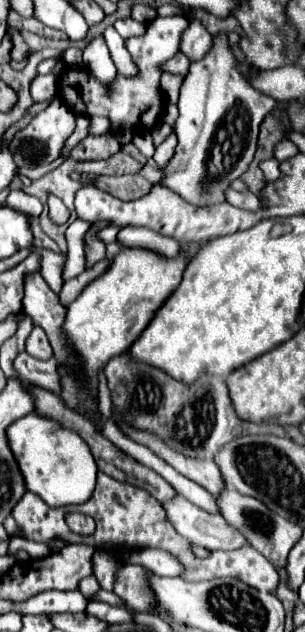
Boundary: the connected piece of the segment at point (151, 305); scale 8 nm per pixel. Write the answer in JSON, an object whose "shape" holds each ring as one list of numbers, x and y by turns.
{"shape":[[122,248,120,254,110,262,104,274,94,278,82,294,68,306,66,322,62,328,68,336,72,336,72,344,80,354,82,370,88,374,90,386,83,390,71,374,62,374,64,392,62,400,76,410,89,397,98,398,98,380,96,372,110,358,126,352,132,342,136,342,138,334,150,324,156,310,170,298,174,288,180,284,182,274,188,264,188,254,180,252,176,260,160,260,156,252,144,252,142,248]]}

